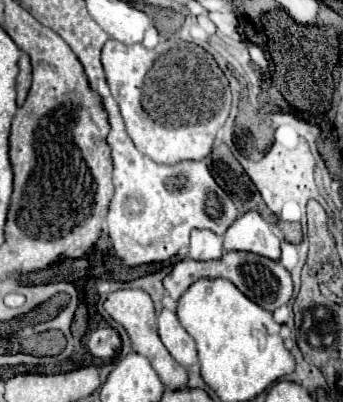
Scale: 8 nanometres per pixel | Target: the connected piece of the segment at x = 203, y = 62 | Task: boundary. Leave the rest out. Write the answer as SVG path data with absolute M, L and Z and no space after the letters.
M176 38L162 40L154 50L146 50L142 44L126 46L118 40L108 40L102 48L102 66L132 142L154 162L205 162L217 143L228 144L237 159L241 156L233 135L227 136L225 131L221 131L230 112L228 80L204 48Z

